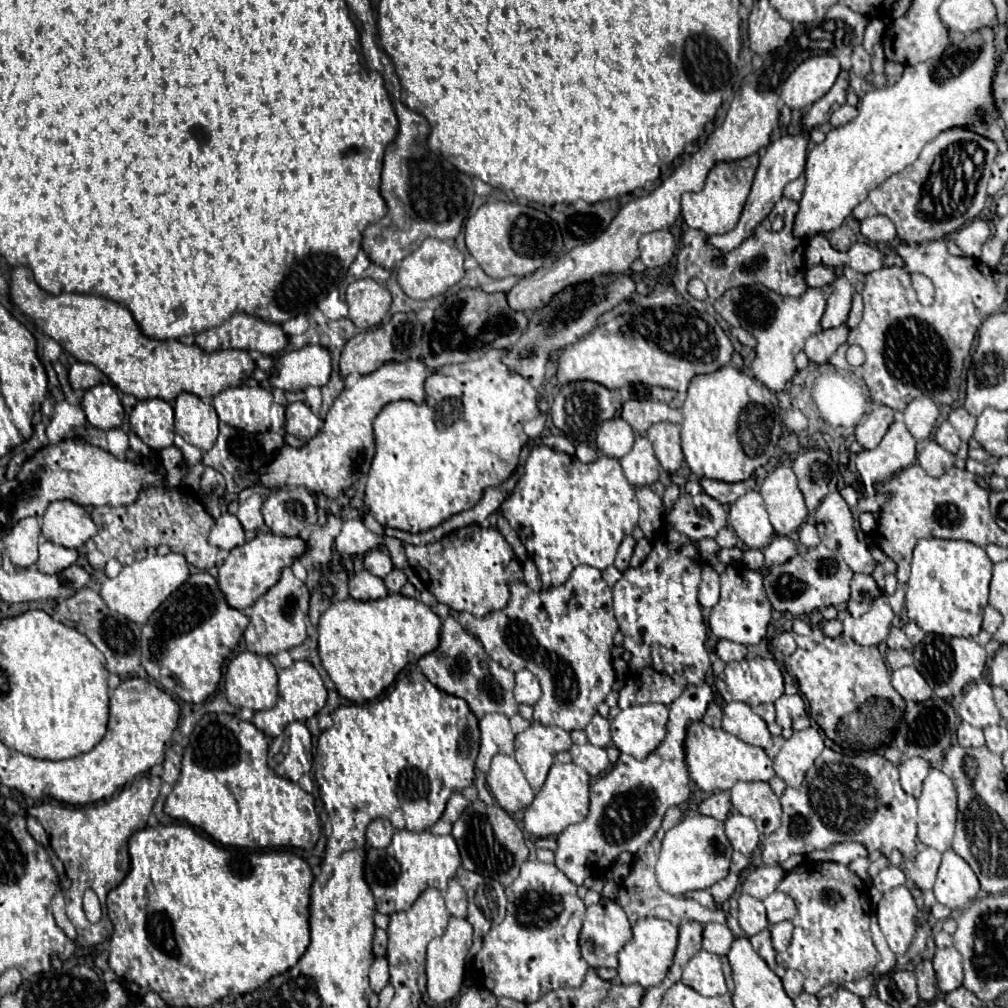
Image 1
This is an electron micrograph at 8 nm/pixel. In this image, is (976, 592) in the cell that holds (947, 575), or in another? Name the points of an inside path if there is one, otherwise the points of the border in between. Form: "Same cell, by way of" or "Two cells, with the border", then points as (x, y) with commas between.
Same cell, by way of (974, 598)

